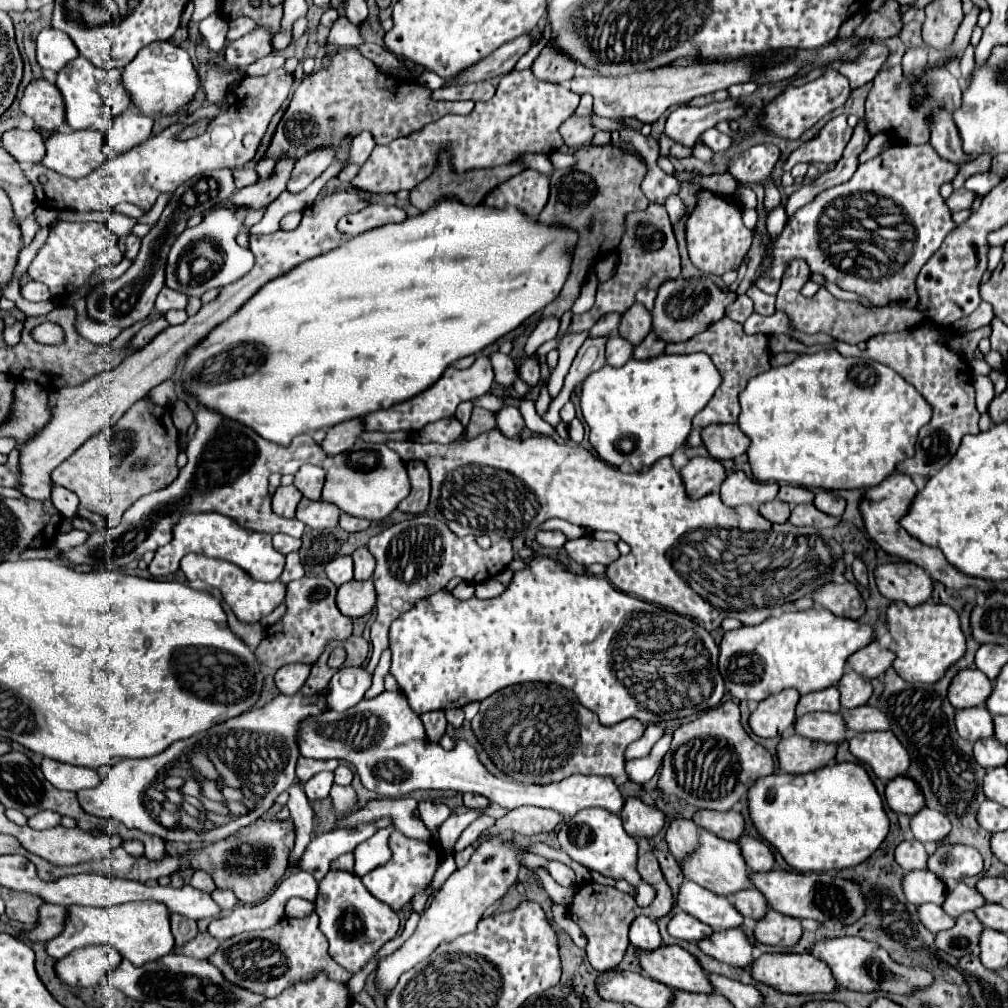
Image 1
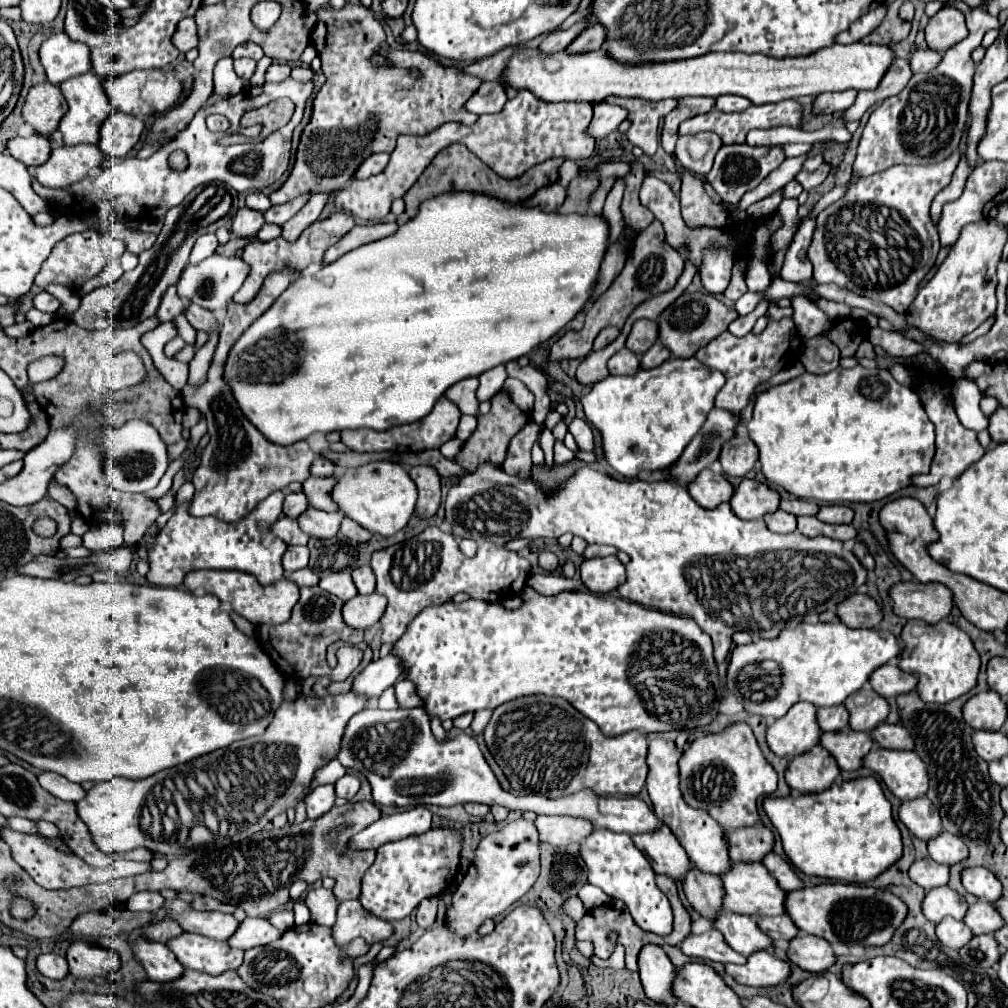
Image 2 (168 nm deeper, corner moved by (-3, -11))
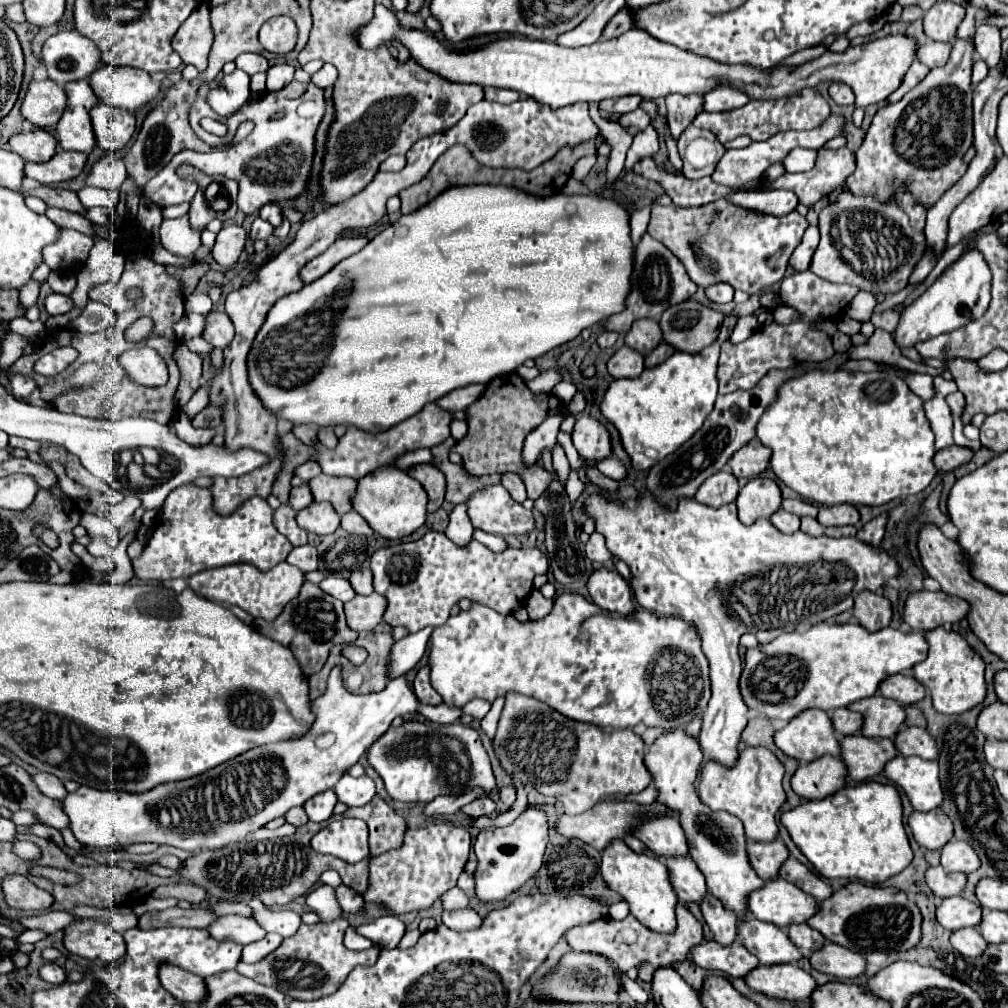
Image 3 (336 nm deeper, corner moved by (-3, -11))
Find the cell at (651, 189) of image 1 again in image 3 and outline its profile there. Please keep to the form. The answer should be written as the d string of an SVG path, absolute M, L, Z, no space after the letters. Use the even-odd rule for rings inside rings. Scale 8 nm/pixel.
M724 198L710 202L700 208L682 208L676 204L662 206L658 202L652 202L652 214L648 224L648 234L662 242L686 268L692 282L696 282L702 288L708 288L716 282L728 282L736 290L744 290L748 294L760 294L772 284L780 282L784 278L788 258L798 246L804 230L808 228L808 220L800 216L796 210L792 214L784 214L776 218L774 214L762 214L756 210L746 210L742 206L736 206Z

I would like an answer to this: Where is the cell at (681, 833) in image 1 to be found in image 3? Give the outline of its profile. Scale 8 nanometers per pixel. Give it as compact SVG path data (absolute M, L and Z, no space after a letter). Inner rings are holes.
M708 892L700 902L700 910L702 910L702 916L704 916L706 924L710 926L716 942L730 944L736 940L736 920L738 918L732 910L722 906L722 902L716 896L712 896Z

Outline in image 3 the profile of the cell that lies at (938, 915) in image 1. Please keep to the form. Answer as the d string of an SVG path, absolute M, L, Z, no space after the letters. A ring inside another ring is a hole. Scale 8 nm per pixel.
M960 928L960 930L952 932L952 946L962 956L976 958L976 956L980 956L984 952L986 940L980 936L980 932L976 928Z

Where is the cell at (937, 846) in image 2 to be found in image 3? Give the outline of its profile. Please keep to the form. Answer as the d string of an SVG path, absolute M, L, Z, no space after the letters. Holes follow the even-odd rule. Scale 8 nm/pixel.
M952 840L940 850L940 864L948 872L974 872L980 866L976 850L962 840Z

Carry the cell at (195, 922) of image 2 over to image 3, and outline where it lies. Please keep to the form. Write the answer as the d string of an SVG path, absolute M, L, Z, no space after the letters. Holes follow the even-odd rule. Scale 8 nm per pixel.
M220 916L212 926L206 926L206 930L216 940L232 940L238 944L250 944L260 938L264 938L264 930L252 920L244 916Z

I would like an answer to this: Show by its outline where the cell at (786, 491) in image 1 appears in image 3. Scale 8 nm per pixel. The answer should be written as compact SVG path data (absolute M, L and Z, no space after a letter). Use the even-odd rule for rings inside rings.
M782 500L782 508L786 512L792 512L796 516L816 516L818 514L818 506L804 502L804 500Z

